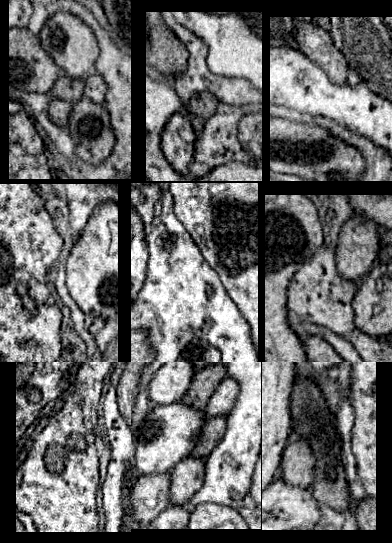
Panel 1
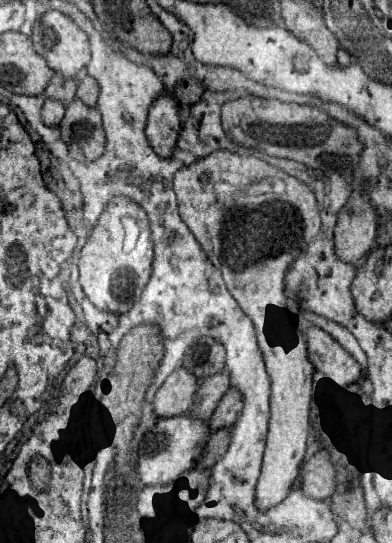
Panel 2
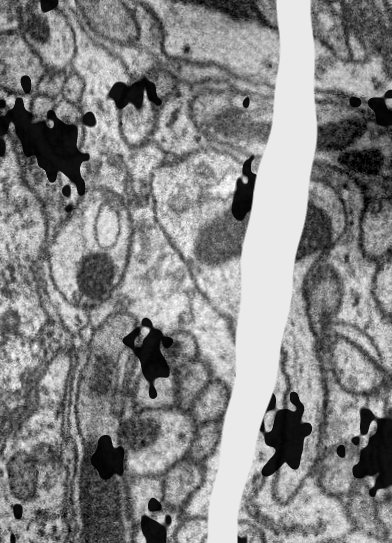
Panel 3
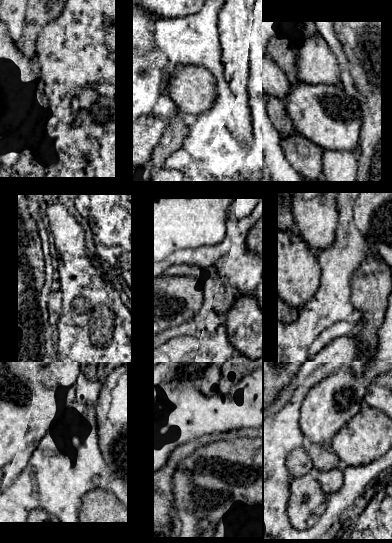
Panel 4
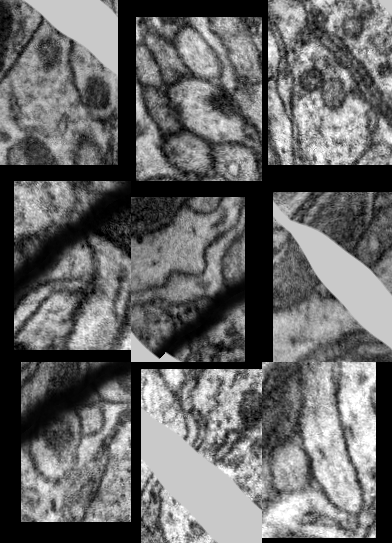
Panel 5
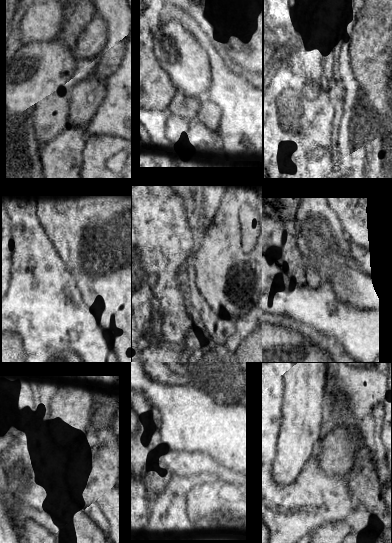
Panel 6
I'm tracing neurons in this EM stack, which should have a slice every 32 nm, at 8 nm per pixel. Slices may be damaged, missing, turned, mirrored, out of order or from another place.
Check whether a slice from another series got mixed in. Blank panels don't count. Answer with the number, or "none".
none

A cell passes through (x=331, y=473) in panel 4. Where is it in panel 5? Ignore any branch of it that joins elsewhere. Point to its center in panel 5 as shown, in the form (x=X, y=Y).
(x=91, y=418)

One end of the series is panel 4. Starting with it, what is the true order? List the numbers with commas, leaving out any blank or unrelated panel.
4, 3, 6, 2, 1, 5

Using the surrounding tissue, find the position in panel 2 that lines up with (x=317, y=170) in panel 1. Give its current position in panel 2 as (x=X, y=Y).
(x=309, y=153)

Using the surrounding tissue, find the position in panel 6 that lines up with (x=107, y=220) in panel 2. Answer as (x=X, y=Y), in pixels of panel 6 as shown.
(x=225, y=218)

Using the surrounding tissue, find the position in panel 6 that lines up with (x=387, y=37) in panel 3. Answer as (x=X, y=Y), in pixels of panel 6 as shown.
(x=341, y=260)

